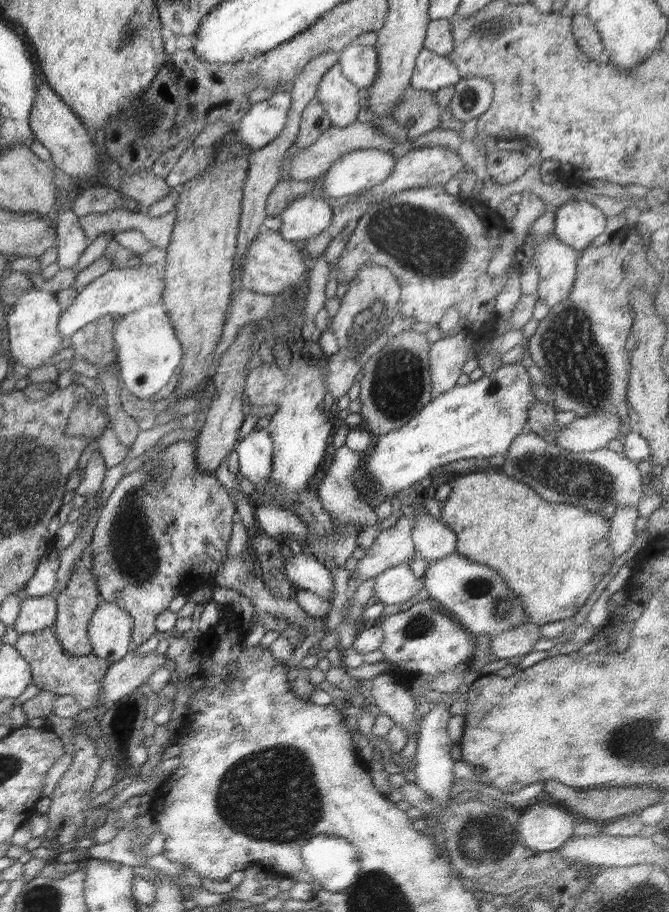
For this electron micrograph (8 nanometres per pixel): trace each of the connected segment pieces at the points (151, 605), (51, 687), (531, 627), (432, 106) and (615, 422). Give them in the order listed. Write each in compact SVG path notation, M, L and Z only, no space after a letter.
M196 438L178 440L160 452L160 464L154 474L148 474L142 466L124 476L102 506L94 529L90 544L91 572L102 598L126 609L132 617L132 649L144 644L157 632L156 618L168 609L174 596L203 588L210 580L215 580L222 560L227 556L227 544L231 539L233 515L237 512L237 506L214 472L204 472L198 468L194 462L196 445Z
M53 626L21 634L13 645L28 660L28 664L32 668L34 686L57 695L72 695L82 706L82 710L104 705L104 702L98 701L98 698L102 694L102 689L100 689L102 678L106 676L106 671L110 666L107 660L98 658L94 653L88 654L88 656L68 654L62 648Z
M524 622L494 636L489 645L496 661L503 663L514 656L531 653L541 637L539 624Z
M410 85L389 116L407 130L408 140L413 140L425 134L434 136L439 130L442 113L433 93Z
M612 414L577 417L568 425L558 429L556 446L568 452L592 452L608 446L614 438L622 440L621 421Z

